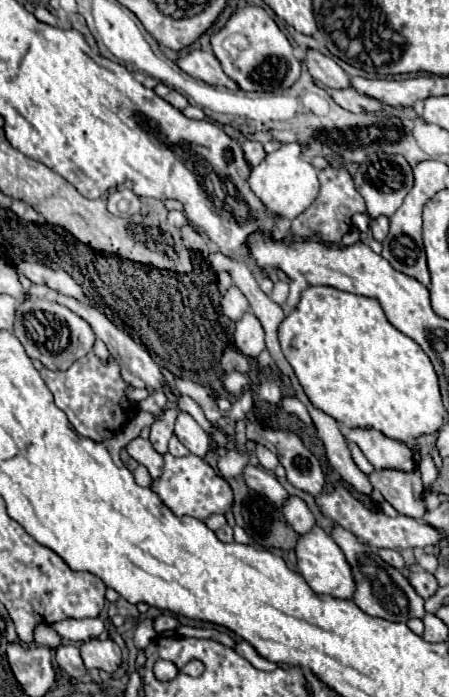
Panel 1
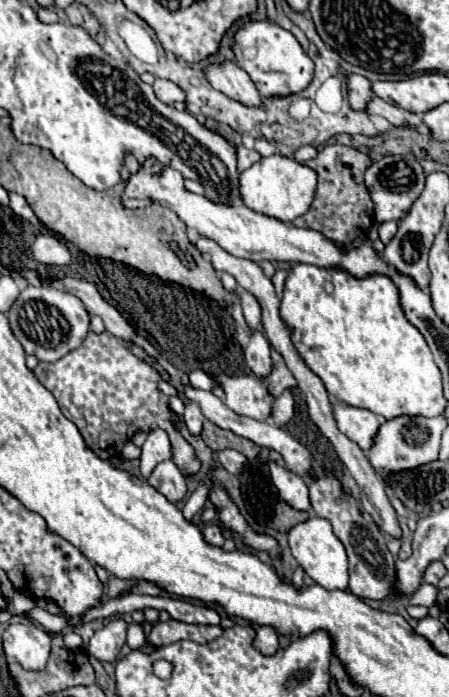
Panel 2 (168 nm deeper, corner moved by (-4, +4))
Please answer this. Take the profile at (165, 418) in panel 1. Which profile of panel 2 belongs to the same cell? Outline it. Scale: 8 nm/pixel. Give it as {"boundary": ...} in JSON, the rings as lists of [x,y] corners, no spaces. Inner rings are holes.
{"boundary":[[[153,430],[145,444],[141,446],[141,474],[143,478],[147,478],[153,468],[163,462],[163,460],[169,460],[171,458],[171,446],[169,446],[169,436],[163,432],[163,430]]]}

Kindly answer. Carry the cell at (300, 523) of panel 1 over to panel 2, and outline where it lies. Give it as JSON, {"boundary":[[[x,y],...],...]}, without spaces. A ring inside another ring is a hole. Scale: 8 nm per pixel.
{"boundary":[[[269,462],[269,470],[271,470],[273,484],[277,486],[281,498],[285,502],[289,502],[289,506],[293,506],[297,510],[311,510],[309,488],[307,488],[307,482],[299,474],[295,474],[287,468],[281,468],[275,462]]]}

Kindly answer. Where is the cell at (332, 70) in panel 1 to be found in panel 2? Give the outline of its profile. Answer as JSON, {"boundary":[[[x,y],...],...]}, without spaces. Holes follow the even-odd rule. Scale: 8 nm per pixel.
{"boundary":[[[351,74],[347,78],[347,88],[349,88],[349,104],[351,104],[351,108],[357,110],[357,112],[365,112],[369,100],[373,98],[371,82],[365,76]]]}

